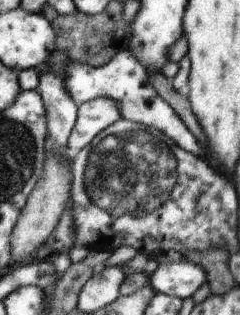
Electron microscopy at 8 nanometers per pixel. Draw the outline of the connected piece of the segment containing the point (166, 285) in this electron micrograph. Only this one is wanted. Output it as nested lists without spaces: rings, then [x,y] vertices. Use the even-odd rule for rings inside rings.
[[[182,259],[158,265],[147,278],[147,285],[155,292],[185,299],[190,298],[208,276],[194,259]]]

